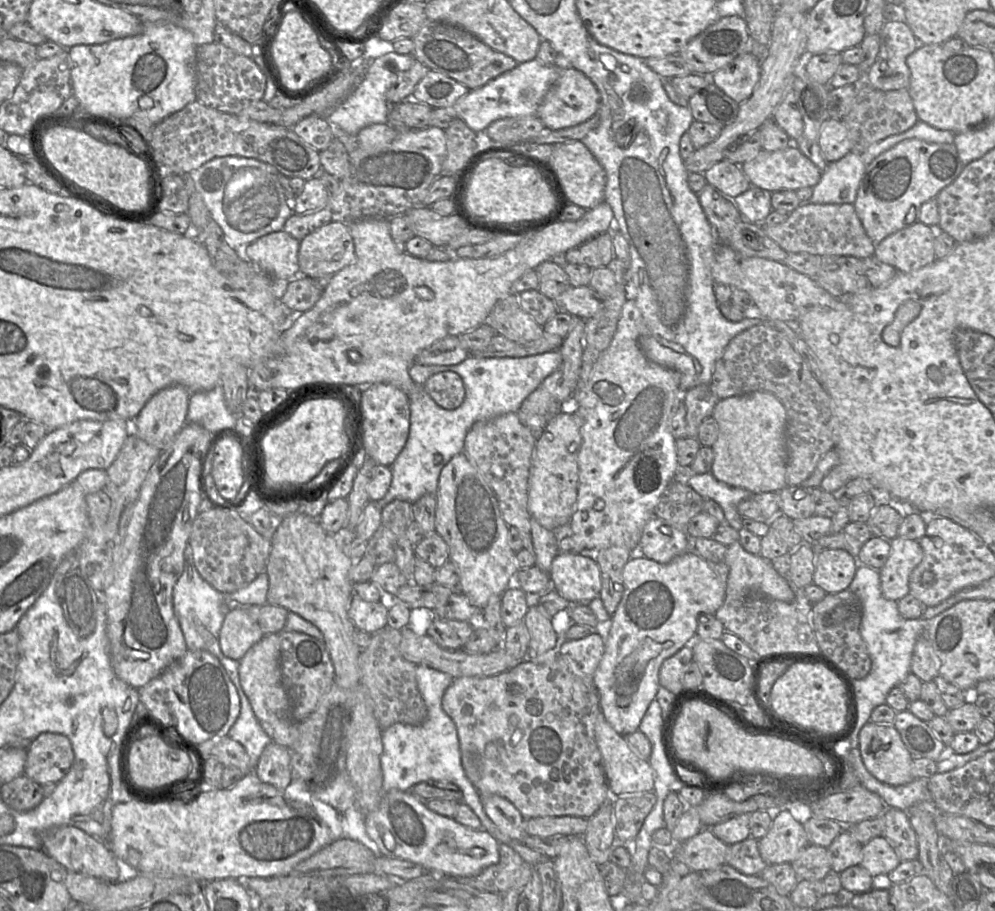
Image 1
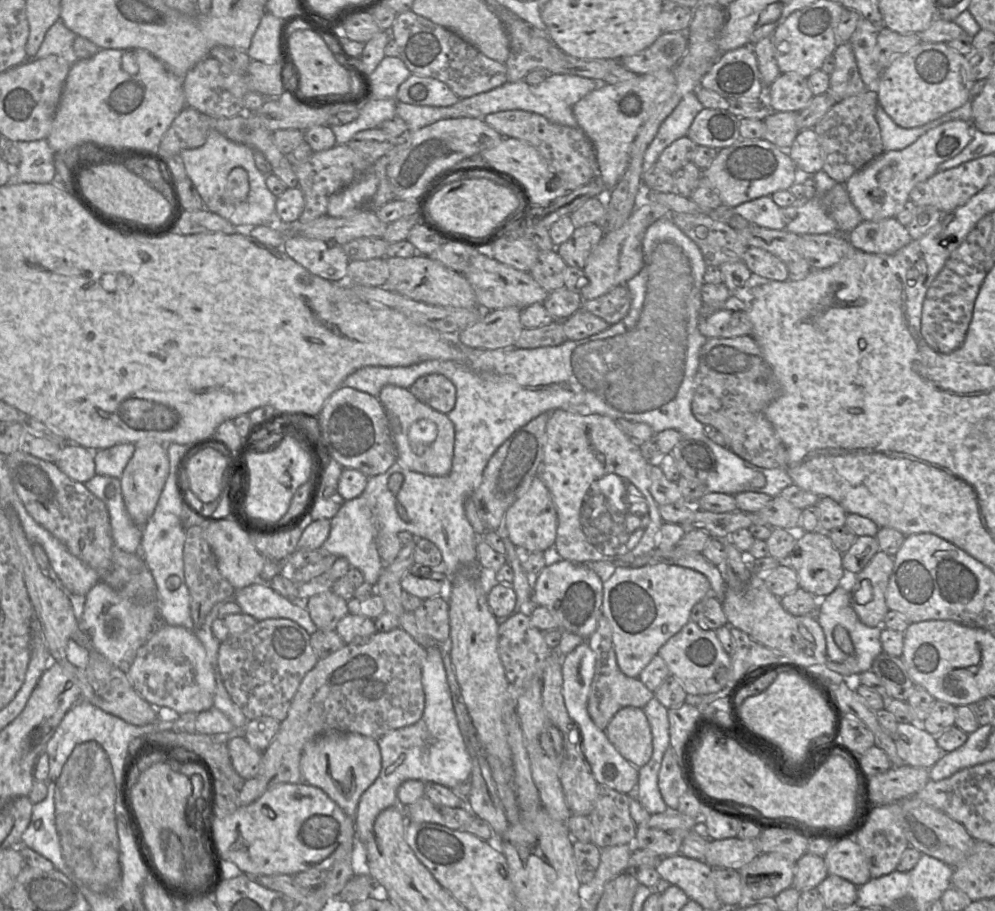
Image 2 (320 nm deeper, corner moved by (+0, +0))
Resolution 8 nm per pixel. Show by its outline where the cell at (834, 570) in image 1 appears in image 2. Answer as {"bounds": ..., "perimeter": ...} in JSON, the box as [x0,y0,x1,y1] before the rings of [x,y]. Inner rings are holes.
{"bounds":[781,530,845,601],"perimeter":[[[814,530],[804,533],[801,538],[796,540],[790,555],[781,561],[782,564],[788,564],[796,571],[799,587],[813,594],[820,601],[839,586],[845,573],[842,566],[842,555],[843,553],[834,547],[828,533]]]}

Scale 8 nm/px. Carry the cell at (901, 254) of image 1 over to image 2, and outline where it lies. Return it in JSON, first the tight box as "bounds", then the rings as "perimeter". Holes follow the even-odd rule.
{"bounds":[844,217,912,255],"perimeter":[[[895,217],[879,221],[863,220],[850,233],[844,235],[857,250],[886,255],[897,252],[912,240],[907,228]]]}

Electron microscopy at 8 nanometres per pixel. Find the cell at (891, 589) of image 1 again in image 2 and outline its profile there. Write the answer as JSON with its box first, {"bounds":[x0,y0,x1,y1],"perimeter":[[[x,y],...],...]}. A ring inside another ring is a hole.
{"bounds":[850,551,894,627],"perimeter":[[[878,551],[855,575],[850,605],[861,622],[869,627],[882,627],[889,610],[885,593],[893,567],[894,556]]]}

